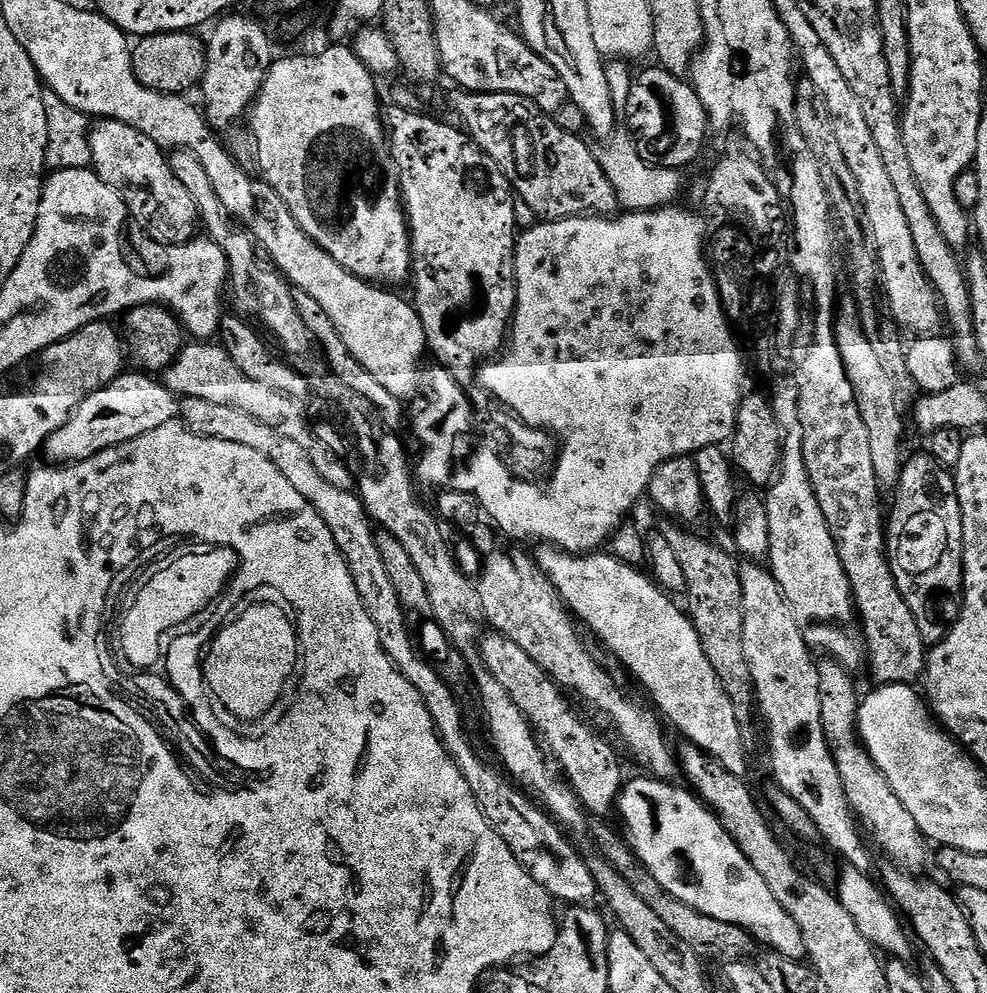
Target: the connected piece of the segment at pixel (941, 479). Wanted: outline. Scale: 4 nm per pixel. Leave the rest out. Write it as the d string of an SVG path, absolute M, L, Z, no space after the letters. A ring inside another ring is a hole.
M927 454L921 456L908 456L903 468L900 469L900 477L896 483L892 496L892 512L886 516L886 551L888 562L892 565L892 573L896 579L898 590L902 598L906 598L906 606L910 606L910 614L914 614L914 622L918 622L918 634L924 639L925 645L935 646L947 638L949 630L956 624L960 617L960 608L964 604L964 535L962 534L962 506L958 502L956 493L956 477L949 469L943 468L934 457Z

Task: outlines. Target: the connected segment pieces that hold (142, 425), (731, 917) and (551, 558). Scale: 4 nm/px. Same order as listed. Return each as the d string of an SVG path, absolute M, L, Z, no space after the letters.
M136 370L125 371L118 379L112 380L99 388L97 392L92 392L76 409L70 414L70 418L50 438L44 443L43 455L48 455L49 461L63 466L86 458L94 458L102 450L110 450L119 444L127 444L128 441L146 434L150 430L158 430L158 426L166 426L173 423L178 416L178 400L172 395L169 388L164 387L159 379L148 374L141 374Z
M629 779L621 788L618 812L620 808L627 843L649 874L680 902L710 918L742 927L755 941L765 944L765 949L799 961L805 951L798 923L774 898L758 870L750 866L750 858L730 838L719 816L687 787L643 779Z
M541 543L537 548L540 549L536 552L535 567L542 573L543 579L555 586L556 593L573 617L585 629L588 627L632 671L633 678L646 691L652 692L651 703L658 709L659 715L667 723L669 720L684 735L687 743L710 754L719 764L726 766L730 774L747 777L750 752L744 747L738 720L734 718L734 702L730 702L726 690L722 690L722 682L718 682L718 674L714 674L714 666L710 666L710 658L706 658L702 650L702 642L687 611L681 605L679 608L672 601L675 599L651 575L643 576L639 567L622 562L614 555L573 554L546 543Z

